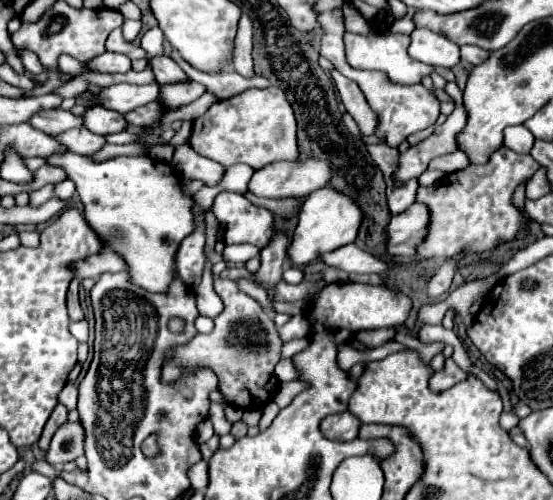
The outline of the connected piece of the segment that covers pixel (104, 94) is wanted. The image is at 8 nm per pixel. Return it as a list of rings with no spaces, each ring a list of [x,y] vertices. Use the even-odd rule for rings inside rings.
[[[149,83],[149,85],[111,85],[101,89],[95,97],[97,97],[97,105],[111,109],[111,111],[119,111],[119,113],[127,113],[139,105],[151,103],[155,101],[159,95],[159,85],[157,83]]]

